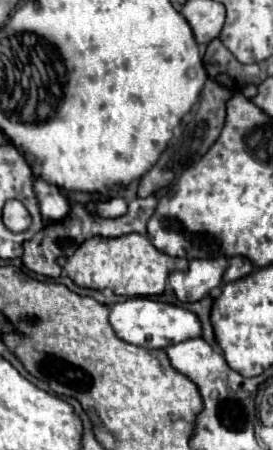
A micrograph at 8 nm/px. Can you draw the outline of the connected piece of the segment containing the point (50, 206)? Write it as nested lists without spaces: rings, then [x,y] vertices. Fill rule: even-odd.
[[[37,178],[35,180],[35,192],[39,196],[39,206],[41,206],[41,216],[51,218],[51,220],[61,220],[69,212],[69,202],[59,194],[59,190],[45,180]]]

